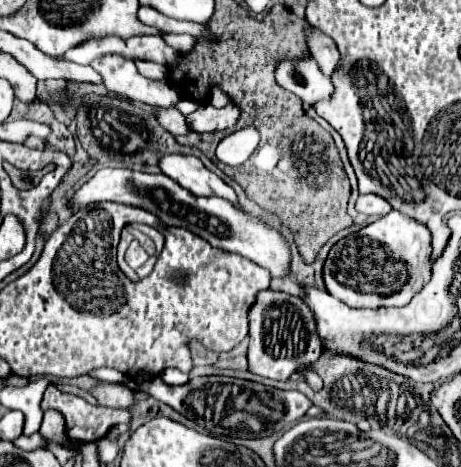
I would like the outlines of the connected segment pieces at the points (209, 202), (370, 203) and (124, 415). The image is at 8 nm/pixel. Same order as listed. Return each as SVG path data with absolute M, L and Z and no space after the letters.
M101 168L89 182L83 184L81 190L77 190L73 198L73 208L87 206L93 202L121 202L129 206L139 206L143 210L153 212L163 224L167 226L181 226L187 228L201 238L205 238L211 246L237 252L255 264L267 268L275 278L291 276L291 248L287 238L271 228L263 218L253 216L245 212L243 208L233 206L225 198L205 198L195 196L165 174L143 174L143 172L131 172L125 168Z
M365 194L357 198L355 210L367 216L387 216L391 212L391 204L387 204L387 200L379 200L375 194Z
M49 386L43 394L41 410L57 410L65 418L65 434L71 442L97 442L115 424L131 424L131 410L103 408L87 404L83 398Z

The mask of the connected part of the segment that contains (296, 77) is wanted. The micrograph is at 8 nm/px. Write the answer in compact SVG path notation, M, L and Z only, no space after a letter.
M311 54L303 58L283 58L277 62L275 80L285 90L299 96L307 106L331 96L331 80L319 70Z

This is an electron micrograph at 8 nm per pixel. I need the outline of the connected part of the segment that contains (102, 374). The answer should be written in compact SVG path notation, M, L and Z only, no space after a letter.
M109 367L92 370L89 375L93 378L113 384L122 384L124 378L124 374L121 374L121 372L117 372L117 370Z

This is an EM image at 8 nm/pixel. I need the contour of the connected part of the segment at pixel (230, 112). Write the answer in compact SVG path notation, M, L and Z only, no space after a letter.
M229 102L225 108L213 108L211 104L199 106L195 112L187 116L187 126L189 130L195 132L215 132L215 130L225 130L233 128L239 120L239 108Z

